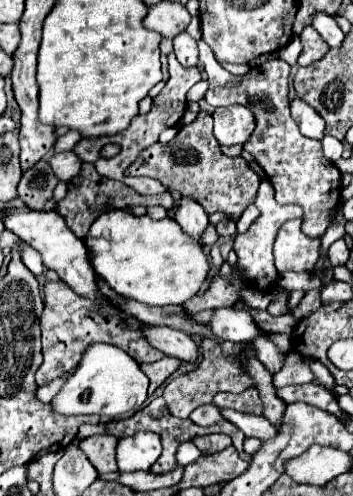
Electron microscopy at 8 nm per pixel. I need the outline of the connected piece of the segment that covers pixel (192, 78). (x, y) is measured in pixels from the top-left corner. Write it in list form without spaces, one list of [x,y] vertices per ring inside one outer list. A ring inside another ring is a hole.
[[[174,53],[168,55],[168,61],[170,61],[170,79],[166,81],[164,89],[160,91],[158,97],[154,97],[152,101],[152,111],[148,115],[138,115],[136,119],[132,119],[130,127],[126,127],[124,131],[116,133],[116,135],[106,135],[106,137],[94,137],[94,139],[82,139],[78,145],[76,145],[76,153],[80,155],[82,161],[88,161],[96,167],[96,171],[108,179],[116,179],[116,181],[122,181],[126,183],[128,187],[132,187],[134,191],[138,191],[140,195],[160,195],[166,191],[166,187],[160,183],[160,181],[152,181],[148,177],[126,177],[124,171],[128,169],[128,165],[140,155],[140,151],[144,151],[146,147],[154,145],[158,141],[158,135],[166,129],[166,127],[174,127],[178,125],[178,121],[182,119],[184,111],[186,111],[186,93],[188,89],[200,81],[200,71],[198,69],[186,69],[186,67],[180,67],[178,59]],[[109,143],[116,143],[120,145],[120,153],[106,159],[106,157],[100,157],[100,149]]]

